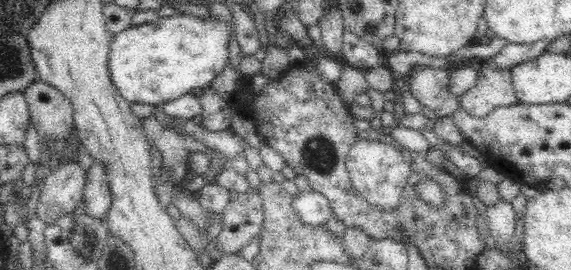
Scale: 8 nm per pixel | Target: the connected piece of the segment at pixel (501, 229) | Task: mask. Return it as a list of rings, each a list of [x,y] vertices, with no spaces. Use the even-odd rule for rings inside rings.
[[[499,198],[494,204],[486,207],[485,217],[488,228],[497,244],[499,251],[508,253],[513,231],[515,231],[515,210],[511,202]]]

